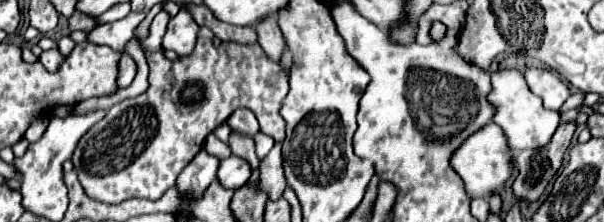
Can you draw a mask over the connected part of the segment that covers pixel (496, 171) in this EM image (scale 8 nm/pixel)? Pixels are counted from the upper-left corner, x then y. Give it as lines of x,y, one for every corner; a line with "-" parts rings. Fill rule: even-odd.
494,122
486,124
484,128
480,128
478,132
474,132
472,136
468,136
468,140
464,140
464,144
452,154
452,168
462,176
464,184
466,184
466,192
470,196
490,196
492,192
500,190
512,176
512,168
510,168
510,148
506,144
506,136
502,132
500,126
496,126

